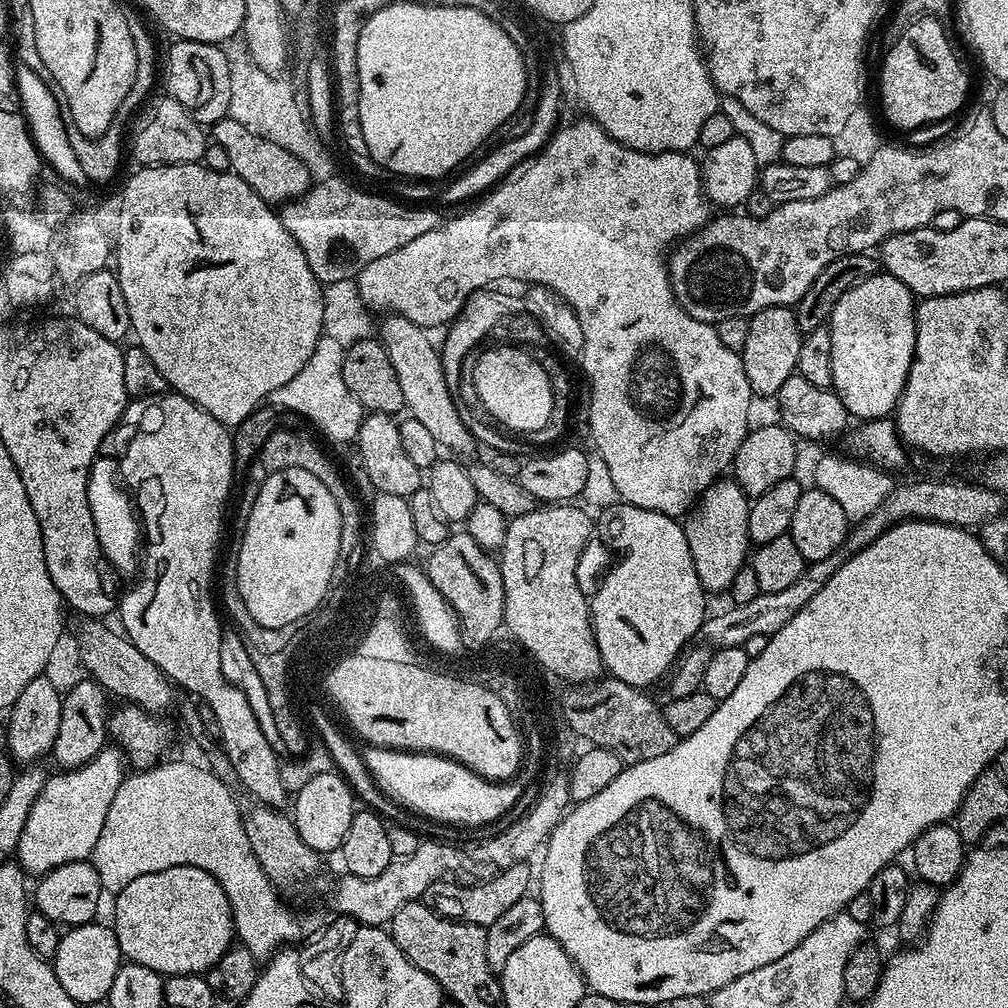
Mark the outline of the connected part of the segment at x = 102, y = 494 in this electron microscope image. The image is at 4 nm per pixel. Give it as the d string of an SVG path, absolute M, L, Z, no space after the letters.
M101 454L90 466L86 498L90 514L94 518L94 530L98 534L103 559L108 560L120 572L135 573L138 553L142 548L142 524L134 507L134 501L126 491L120 477L120 461L115 455Z

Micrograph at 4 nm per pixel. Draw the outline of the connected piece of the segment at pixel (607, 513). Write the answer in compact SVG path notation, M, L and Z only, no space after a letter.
M623 502L603 509L599 516L598 528L604 531L600 531L604 543L613 553L621 552L621 556L605 573L595 596L590 600L594 638L598 642L607 675L644 690L649 687L647 684L655 680L663 681L685 649L697 639L706 619L706 593L702 582L698 582L698 570L694 570L694 558L690 558L690 546L686 546L684 525L679 519Z

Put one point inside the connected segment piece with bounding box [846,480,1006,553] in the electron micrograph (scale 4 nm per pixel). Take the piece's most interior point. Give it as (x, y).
(970, 505)

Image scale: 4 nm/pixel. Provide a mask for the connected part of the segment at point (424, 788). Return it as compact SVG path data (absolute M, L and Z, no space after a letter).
M420 744L419 746L406 746L403 749L384 748L382 752L384 756L379 756L379 751L376 750L364 751L363 748L356 745L353 745L353 748L355 753L363 755L363 765L369 775L369 779L377 785L378 790L380 790L390 802L396 804L400 809L437 821L444 826L447 826L447 824L481 824L481 826L487 826L491 824L492 821L497 820L502 814L506 814L510 810L510 806L514 806L516 799L524 793L526 787L526 781L522 778L522 768L512 768L512 772L504 772L504 776L492 776L488 772L480 772L480 768L476 768L476 764L471 764L469 760L464 760L464 756L456 756L456 752L444 752L444 748L424 748L424 744Z

